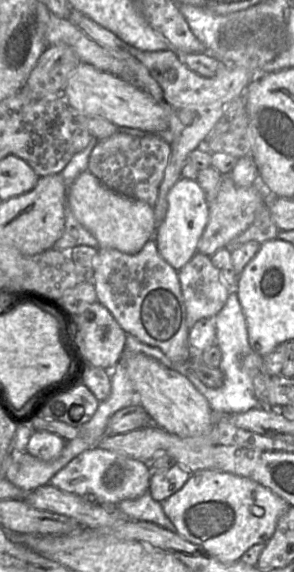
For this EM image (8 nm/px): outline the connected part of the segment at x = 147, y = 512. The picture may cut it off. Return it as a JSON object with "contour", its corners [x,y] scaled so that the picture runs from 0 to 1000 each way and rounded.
{"contour":[[[507,858],[473,871],[418,874],[398,885],[412,899],[442,909],[514,913],[575,928],[599,930],[588,914],[561,900],[548,879],[524,874]]]}

